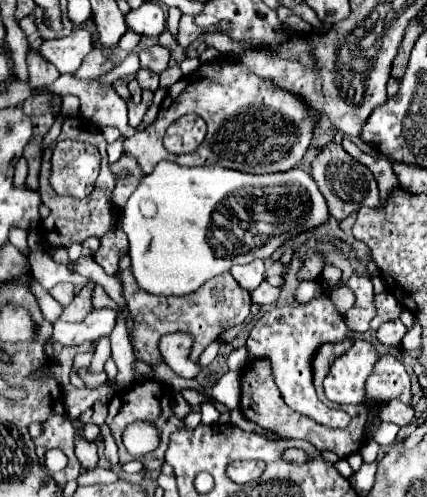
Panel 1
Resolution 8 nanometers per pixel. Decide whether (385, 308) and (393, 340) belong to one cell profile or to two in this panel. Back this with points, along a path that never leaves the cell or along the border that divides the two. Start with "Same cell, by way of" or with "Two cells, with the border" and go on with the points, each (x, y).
Two cells, with the border (376, 331), (378, 329), (382, 329), (383, 325), (386, 322), (400, 319)

